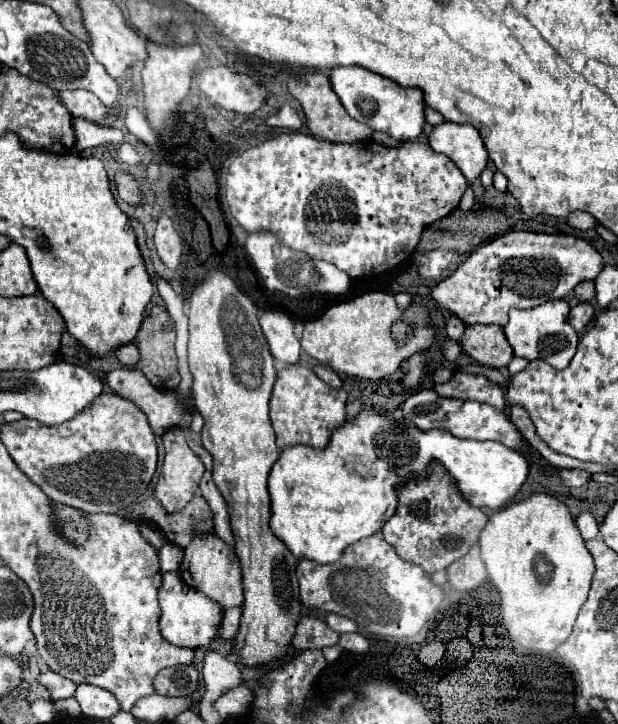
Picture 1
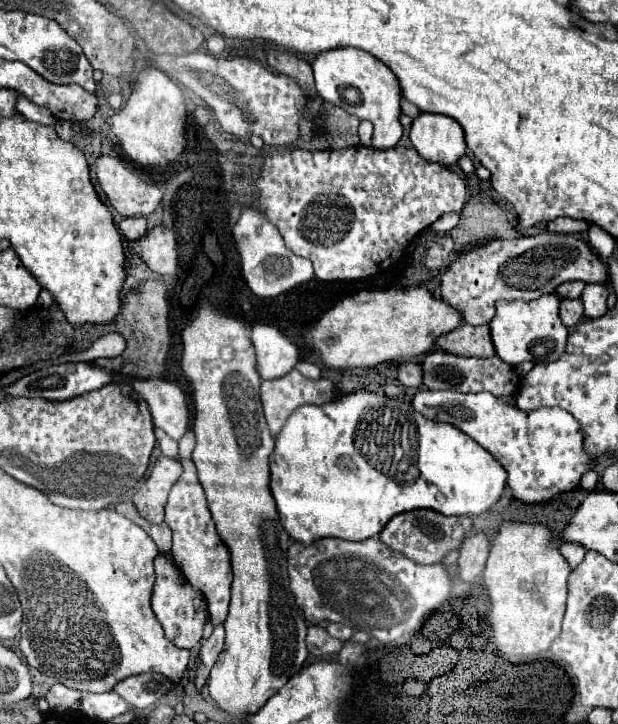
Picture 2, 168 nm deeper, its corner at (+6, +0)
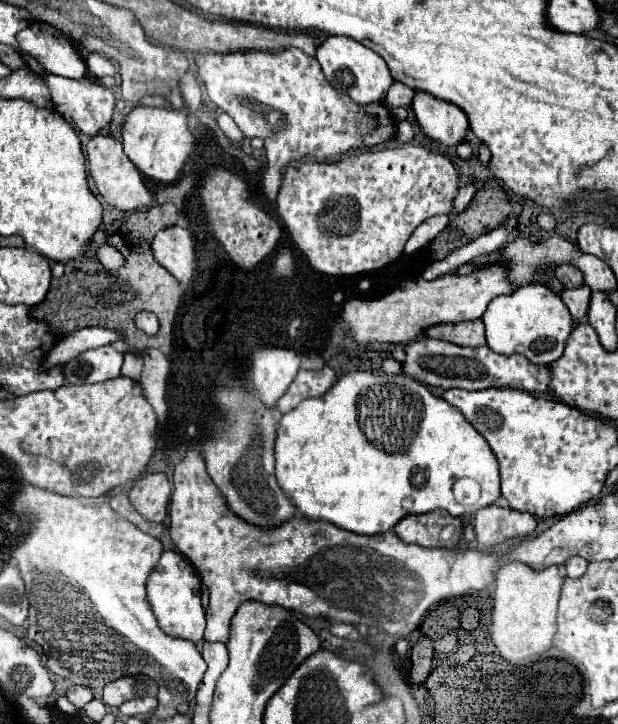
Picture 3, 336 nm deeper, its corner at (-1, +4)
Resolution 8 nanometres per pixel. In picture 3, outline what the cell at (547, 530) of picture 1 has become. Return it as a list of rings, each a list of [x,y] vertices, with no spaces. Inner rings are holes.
[[[522,561],[504,563],[496,571],[496,587],[492,593],[492,641],[500,653],[510,663],[516,663],[524,657],[538,655],[552,647],[554,631],[558,631],[558,599],[562,593],[564,575],[558,565],[534,571]]]

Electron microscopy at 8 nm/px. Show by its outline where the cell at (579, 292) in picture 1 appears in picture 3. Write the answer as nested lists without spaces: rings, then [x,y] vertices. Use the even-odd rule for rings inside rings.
[[[560,265],[556,269],[556,279],[566,287],[566,289],[574,289],[574,287],[582,287],[584,285],[584,277],[582,273],[572,267],[572,265]]]

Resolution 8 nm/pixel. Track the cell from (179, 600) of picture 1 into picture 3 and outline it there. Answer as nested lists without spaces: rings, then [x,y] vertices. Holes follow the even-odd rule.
[[[168,549],[162,553],[158,567],[152,571],[148,583],[148,601],[152,605],[152,611],[158,619],[158,625],[164,633],[172,635],[172,637],[182,637],[188,639],[192,643],[202,641],[204,635],[204,627],[206,627],[206,615],[204,615],[204,607],[202,607],[202,587],[200,587],[200,577],[196,573],[196,569],[192,567],[192,563],[178,551]]]

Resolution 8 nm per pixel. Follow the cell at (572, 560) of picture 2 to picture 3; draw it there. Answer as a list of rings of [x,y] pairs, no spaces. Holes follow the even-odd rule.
[[[570,557],[566,563],[564,563],[564,569],[566,569],[566,575],[568,577],[580,577],[588,567],[588,561],[582,559],[582,557]]]

